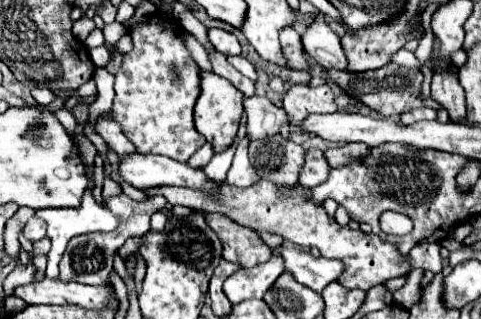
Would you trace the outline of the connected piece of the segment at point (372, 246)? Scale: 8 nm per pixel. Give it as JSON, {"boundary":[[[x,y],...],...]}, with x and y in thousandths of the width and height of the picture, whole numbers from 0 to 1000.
{"boundary":[[[545,561],[516,592],[462,574],[453,624],[387,586],[324,586],[324,592],[304,592],[299,605],[312,618],[341,611],[353,643],[383,643],[395,655],[416,655],[424,668],[457,661],[457,668],[470,668],[491,699],[520,712],[536,730],[578,730],[590,749],[607,755],[611,768],[624,768],[636,781],[657,774],[669,793],[669,806],[715,818],[715,856],[703,868],[703,887],[723,906],[765,912],[778,893],[790,893],[819,868],[840,868],[852,856],[848,806],[836,799],[823,768],[794,755],[778,730],[753,730],[748,718],[736,724],[728,712],[707,712],[699,687],[674,661],[674,649],[653,643],[649,618],[640,618],[640,586],[624,586],[624,580],[586,586]]]}

